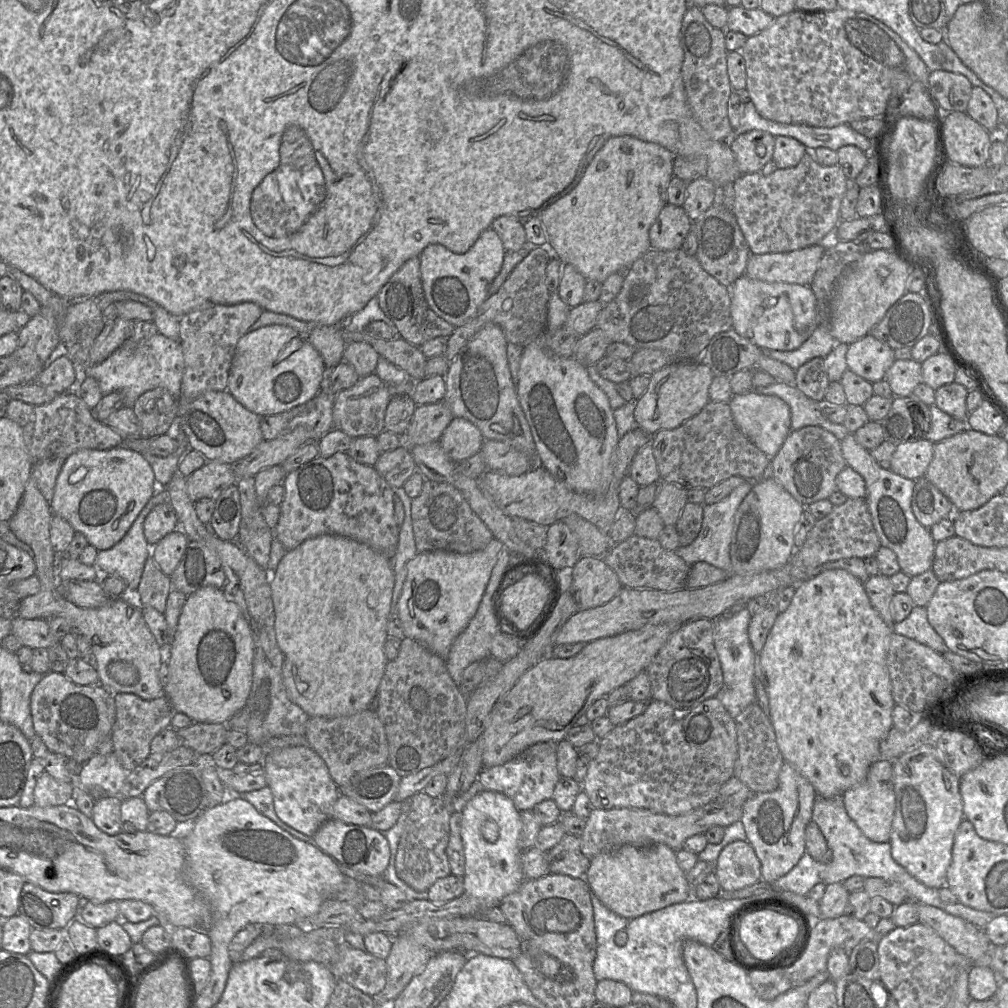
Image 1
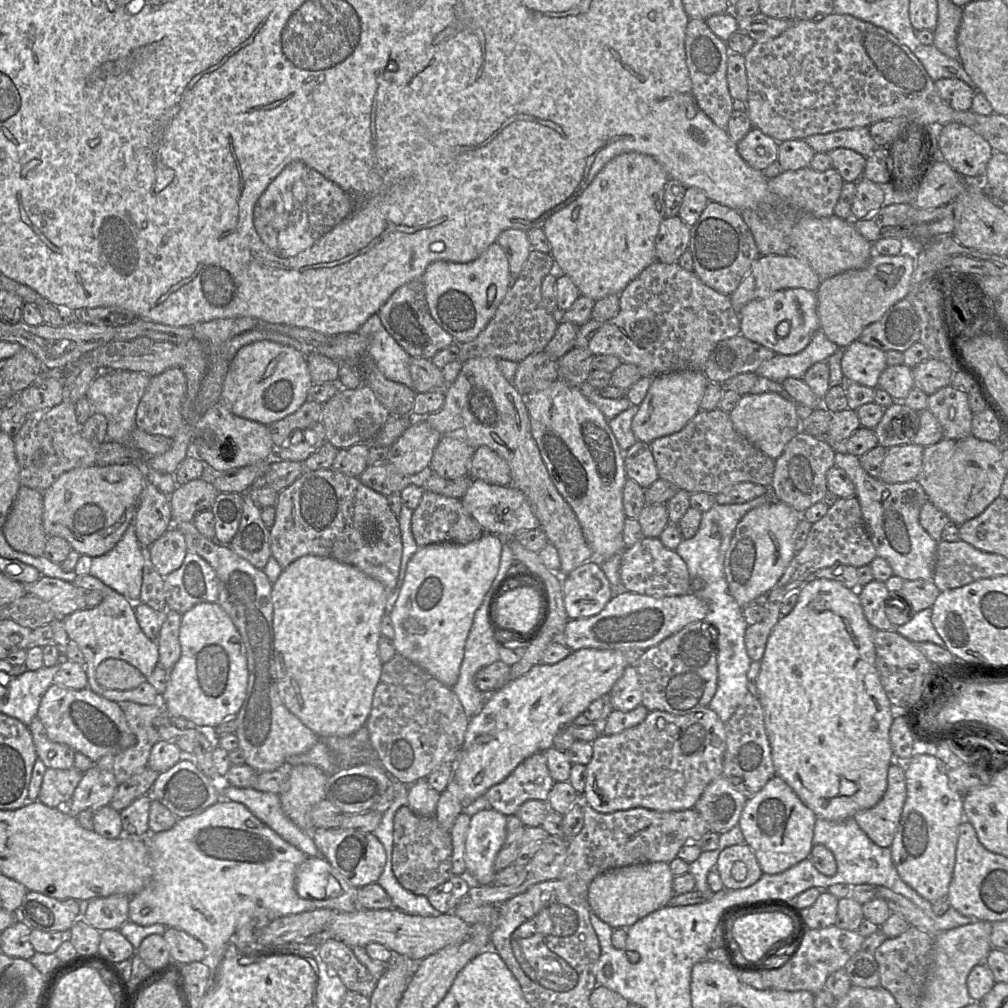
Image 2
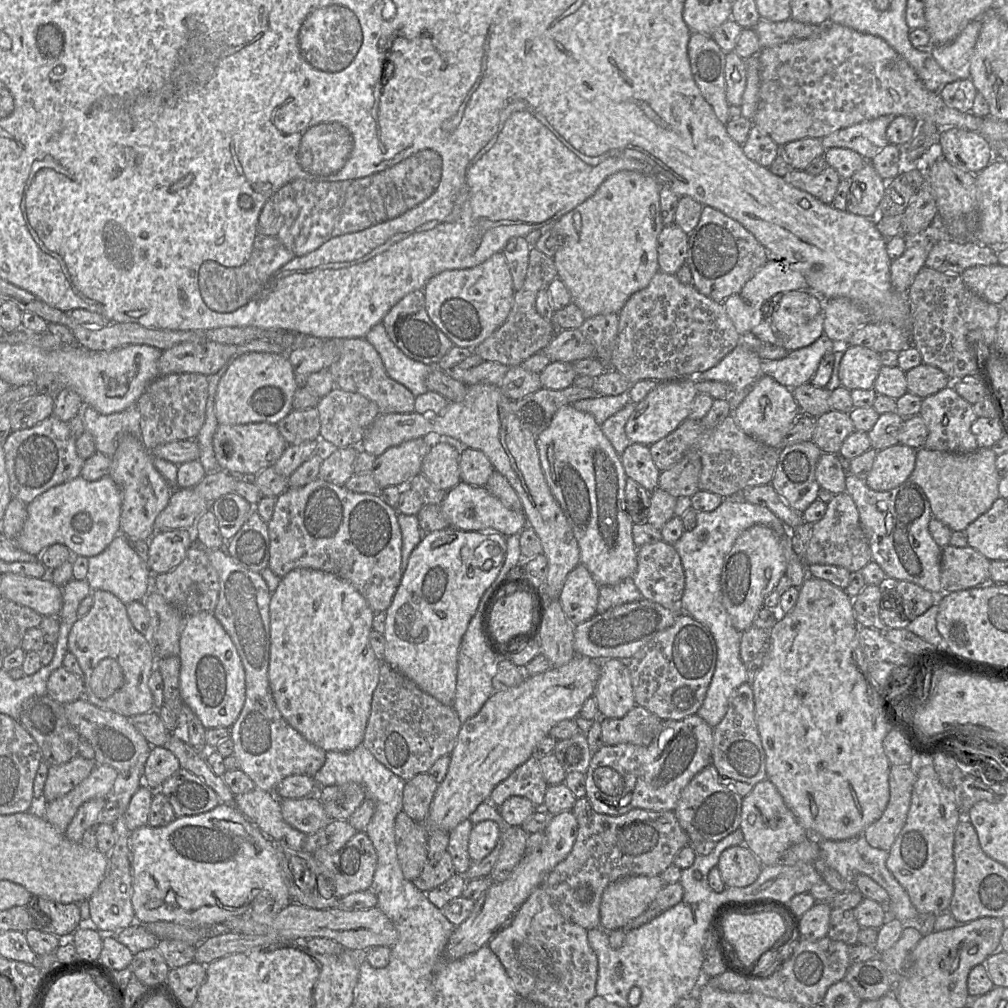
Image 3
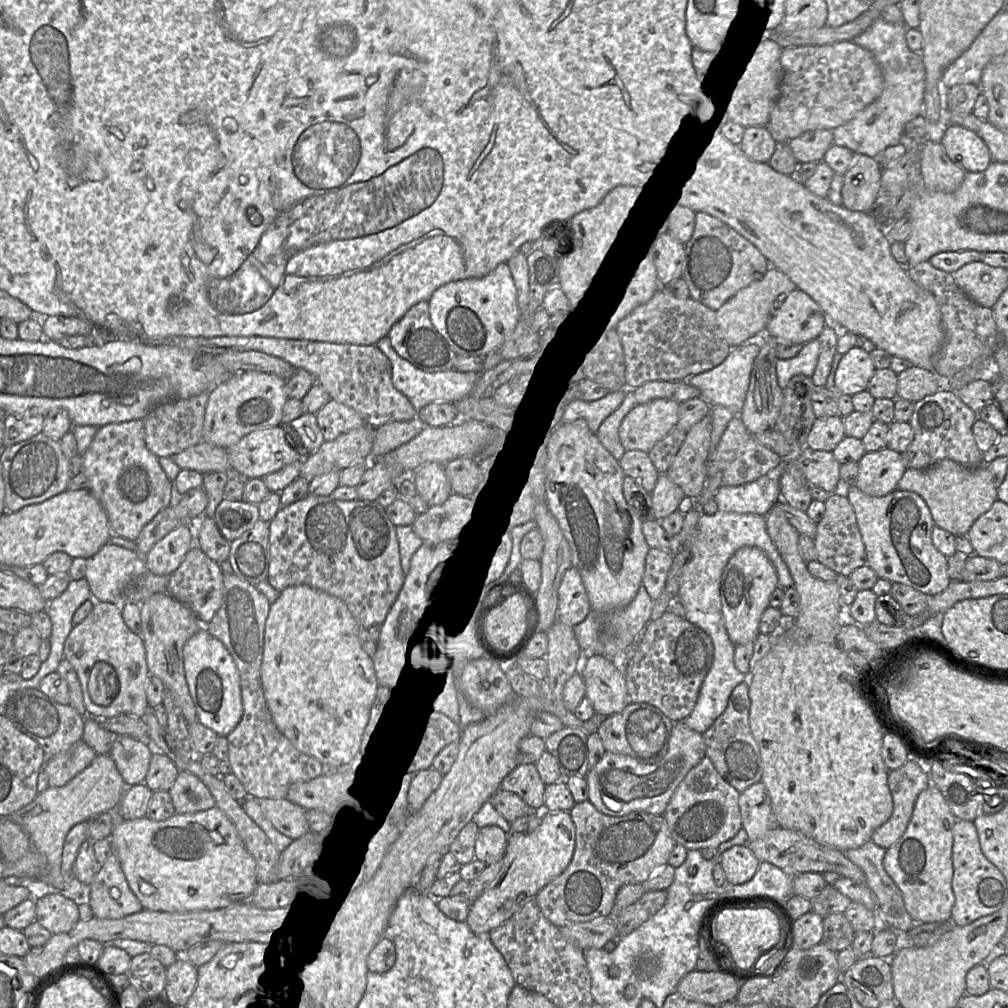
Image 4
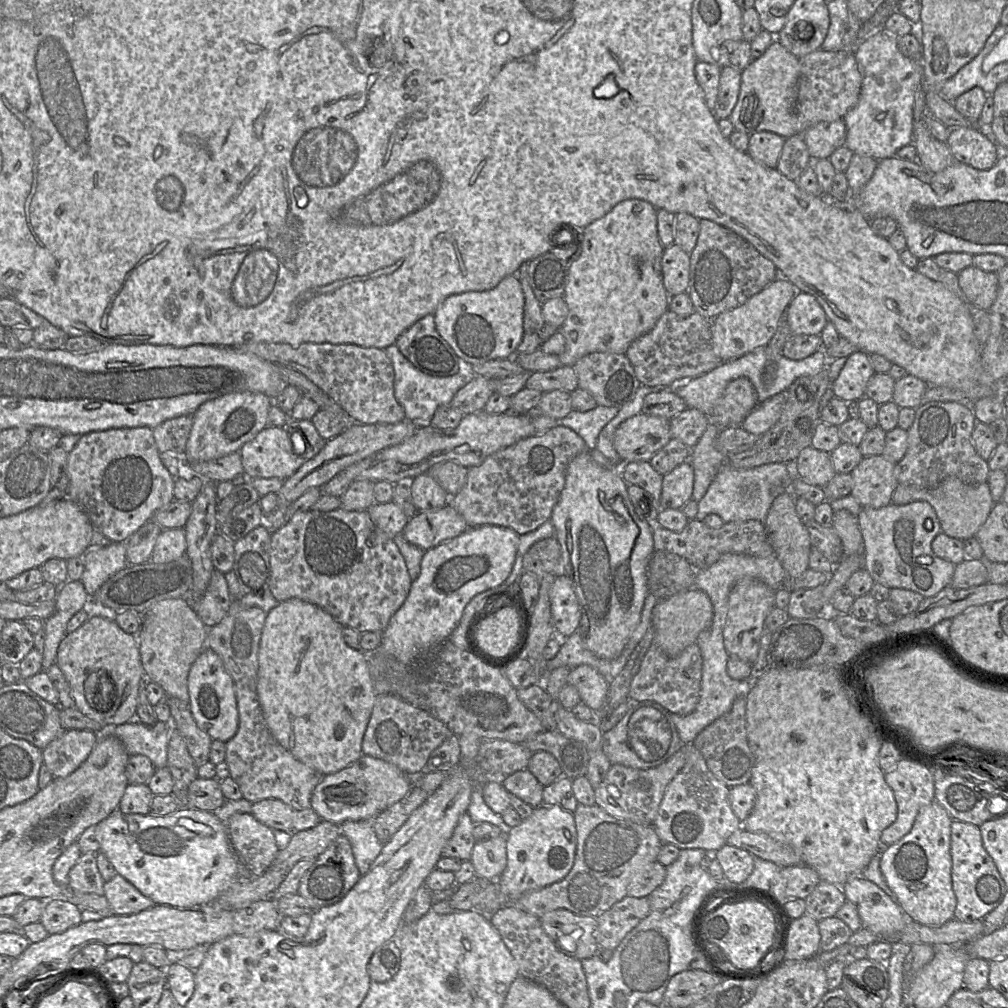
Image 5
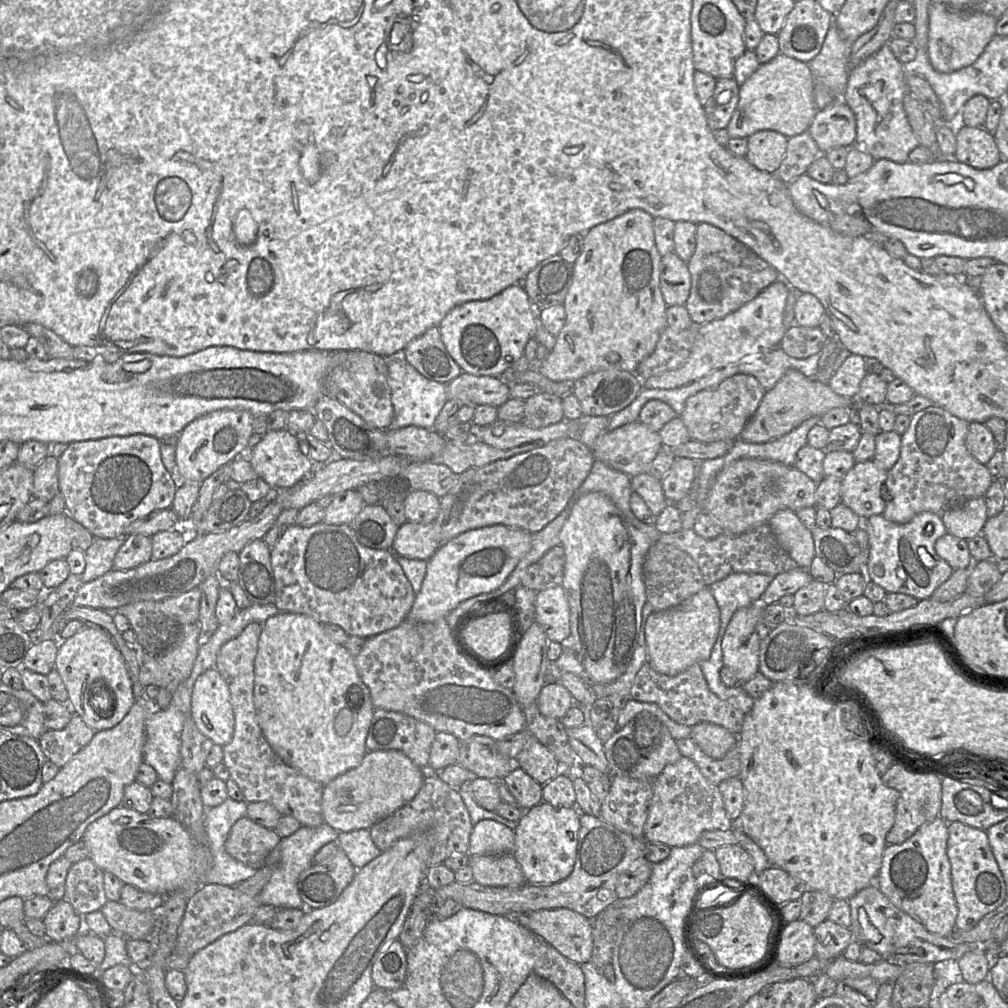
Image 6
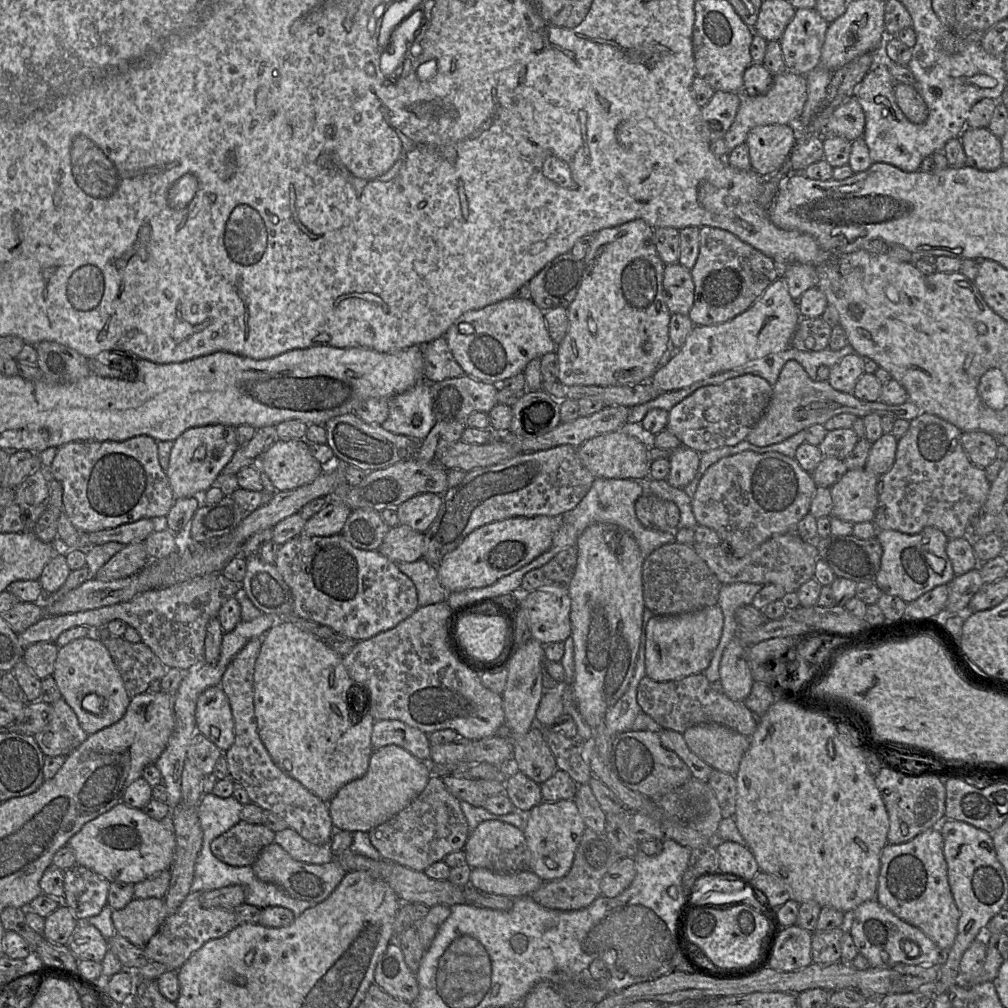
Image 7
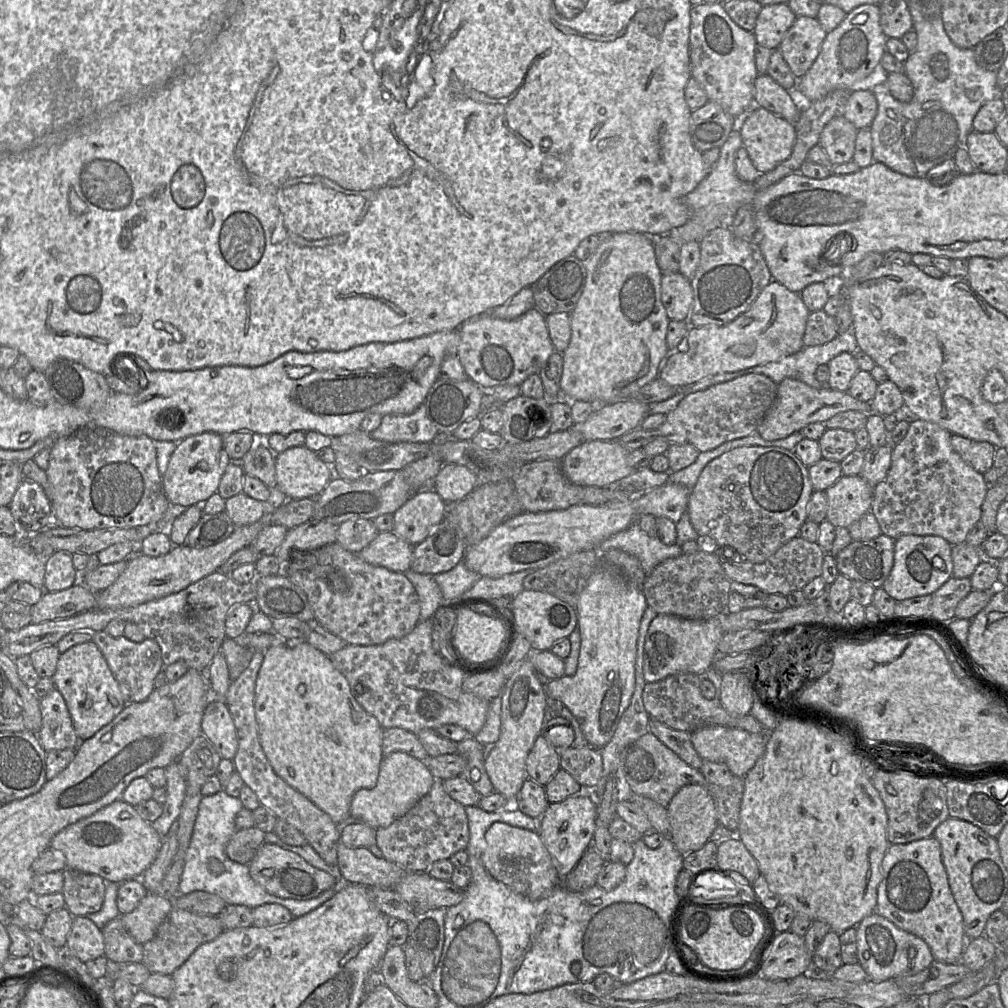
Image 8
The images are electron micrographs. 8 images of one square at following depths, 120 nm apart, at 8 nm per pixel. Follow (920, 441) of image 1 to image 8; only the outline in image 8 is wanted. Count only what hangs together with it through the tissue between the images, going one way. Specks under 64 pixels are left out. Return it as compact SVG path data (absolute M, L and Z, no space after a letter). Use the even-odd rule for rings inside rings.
M860 474L842 475L825 490L828 502L826 519L834 527L848 528L871 510L873 489Z

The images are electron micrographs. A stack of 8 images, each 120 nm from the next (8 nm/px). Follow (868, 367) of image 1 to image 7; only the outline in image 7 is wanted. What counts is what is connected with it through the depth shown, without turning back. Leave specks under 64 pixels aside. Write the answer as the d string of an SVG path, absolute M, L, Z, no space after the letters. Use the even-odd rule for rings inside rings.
M851 353L831 367L827 381L840 392L853 393L857 380L864 372L864 363L861 356Z

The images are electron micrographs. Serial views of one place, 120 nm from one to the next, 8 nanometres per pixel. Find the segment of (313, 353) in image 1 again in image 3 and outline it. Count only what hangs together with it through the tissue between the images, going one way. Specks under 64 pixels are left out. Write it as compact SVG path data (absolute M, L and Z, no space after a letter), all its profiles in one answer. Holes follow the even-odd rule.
M248 352L238 355L228 364L218 383L215 396L218 424L277 424L293 409L293 396L298 387L287 353Z

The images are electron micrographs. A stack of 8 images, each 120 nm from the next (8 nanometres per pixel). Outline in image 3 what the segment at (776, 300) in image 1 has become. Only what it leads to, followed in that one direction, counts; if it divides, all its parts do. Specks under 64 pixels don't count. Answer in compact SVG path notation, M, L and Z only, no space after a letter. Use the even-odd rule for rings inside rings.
M809 290L785 292L768 312L765 308L763 321L754 327L750 334L765 344L783 347L794 351L809 346L824 334L823 299Z

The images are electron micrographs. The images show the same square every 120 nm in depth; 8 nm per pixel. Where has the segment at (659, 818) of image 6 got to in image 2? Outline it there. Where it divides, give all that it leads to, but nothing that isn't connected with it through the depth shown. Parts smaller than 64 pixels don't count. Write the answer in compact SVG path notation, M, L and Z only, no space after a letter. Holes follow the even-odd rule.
M721 775L705 787L693 809L708 823L709 832L721 834L738 825L746 801L747 798Z

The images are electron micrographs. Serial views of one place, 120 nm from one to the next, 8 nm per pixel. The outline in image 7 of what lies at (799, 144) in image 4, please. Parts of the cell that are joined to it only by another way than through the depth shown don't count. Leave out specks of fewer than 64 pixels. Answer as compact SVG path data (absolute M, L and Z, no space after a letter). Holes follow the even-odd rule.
M850 97L838 106L825 127L825 135L854 141L862 137L865 127L864 111L856 97Z

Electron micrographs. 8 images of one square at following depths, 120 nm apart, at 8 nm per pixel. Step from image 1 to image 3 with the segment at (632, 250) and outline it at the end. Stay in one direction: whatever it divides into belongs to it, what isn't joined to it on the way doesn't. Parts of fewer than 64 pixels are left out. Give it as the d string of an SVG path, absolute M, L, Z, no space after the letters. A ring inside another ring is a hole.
M619 171L609 176L596 190L596 192L587 200L579 204L570 212L564 214L559 218L556 223L551 227L557 234L561 236L561 245L555 252L553 257L555 266L557 268L557 278L559 278L567 287L571 295L572 303L574 303L583 313L585 319L591 318L600 314L618 314L625 305L629 297L635 292L646 288L653 276L659 271L658 264L658 236L664 227L661 220L660 208L660 190L661 186L653 178L641 174L636 171Z

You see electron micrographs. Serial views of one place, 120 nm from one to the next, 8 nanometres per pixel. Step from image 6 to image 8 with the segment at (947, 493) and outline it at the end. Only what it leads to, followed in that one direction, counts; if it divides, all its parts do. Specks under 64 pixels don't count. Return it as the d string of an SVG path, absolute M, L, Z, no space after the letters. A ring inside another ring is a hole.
M911 418L905 437L893 445L891 465L886 477L873 489L871 511L883 534L895 540L901 535L936 535L956 545L964 543L970 530L980 521L982 504L988 491L983 474L954 451L950 442L951 435L933 422Z

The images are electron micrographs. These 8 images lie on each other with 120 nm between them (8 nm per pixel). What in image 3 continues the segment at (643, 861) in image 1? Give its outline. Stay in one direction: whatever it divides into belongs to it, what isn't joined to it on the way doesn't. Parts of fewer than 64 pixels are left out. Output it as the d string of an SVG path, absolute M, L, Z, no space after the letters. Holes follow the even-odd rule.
M630 876L609 884L600 904L600 927L610 932L623 928L644 913L664 887L660 876Z

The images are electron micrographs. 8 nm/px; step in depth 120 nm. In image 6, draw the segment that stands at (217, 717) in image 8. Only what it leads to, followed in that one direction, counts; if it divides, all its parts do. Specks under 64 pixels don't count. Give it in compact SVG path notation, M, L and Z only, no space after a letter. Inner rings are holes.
M216 668L201 674L193 687L190 715L198 730L224 747L233 738L235 719L228 686Z

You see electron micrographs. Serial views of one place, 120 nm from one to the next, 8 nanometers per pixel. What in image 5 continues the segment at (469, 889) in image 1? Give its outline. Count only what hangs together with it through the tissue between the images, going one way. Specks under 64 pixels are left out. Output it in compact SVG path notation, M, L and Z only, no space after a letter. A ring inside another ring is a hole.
M506 836L487 838L477 841L470 858L476 876L489 881L497 880L507 865Z

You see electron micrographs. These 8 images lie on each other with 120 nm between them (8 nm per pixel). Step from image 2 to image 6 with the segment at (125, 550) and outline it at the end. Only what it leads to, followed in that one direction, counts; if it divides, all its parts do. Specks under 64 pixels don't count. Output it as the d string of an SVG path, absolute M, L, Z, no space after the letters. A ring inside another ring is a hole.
M124 537L95 538L83 554L85 569L81 574L82 582L90 582L111 571L114 557L123 542Z

